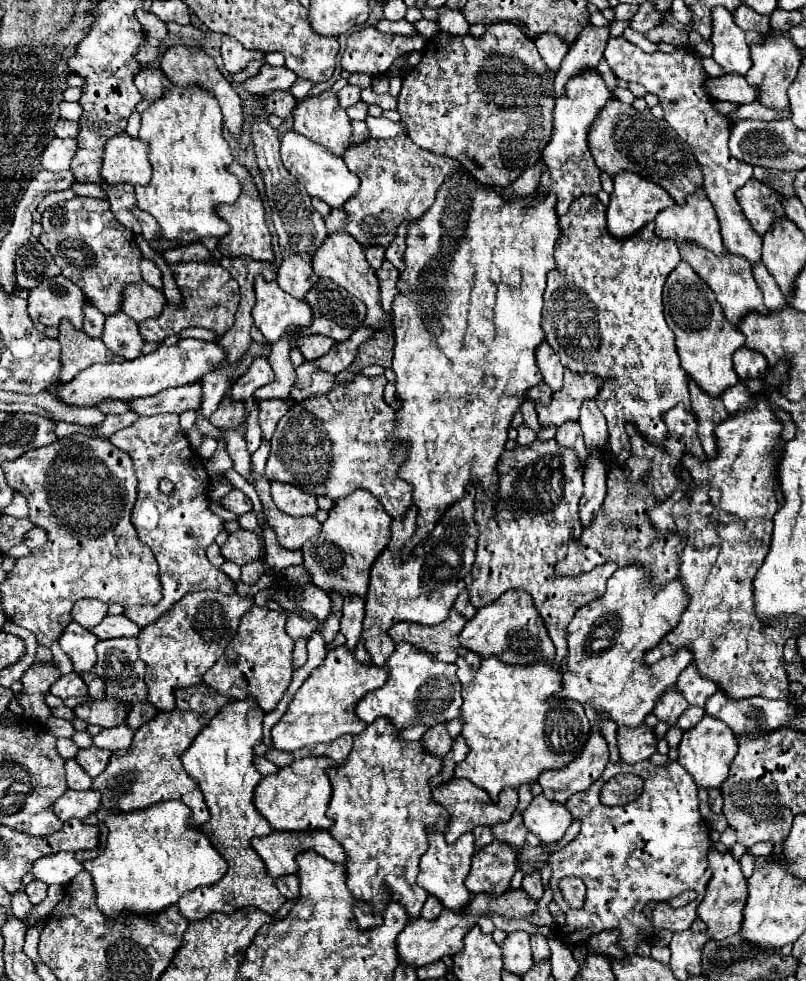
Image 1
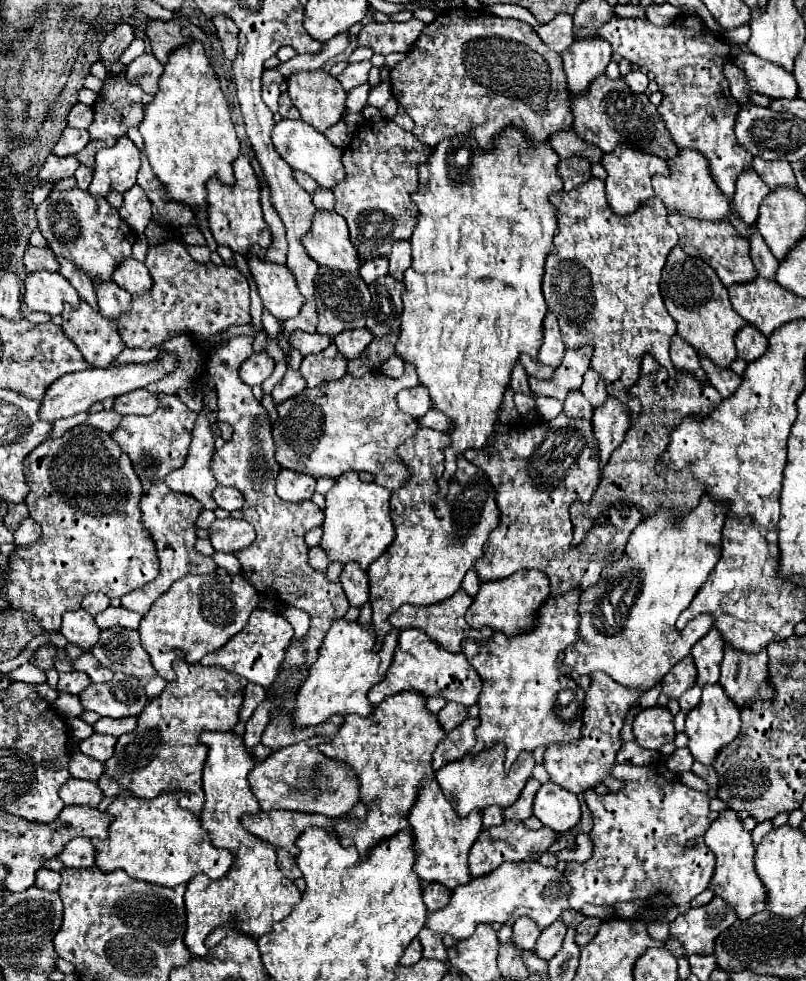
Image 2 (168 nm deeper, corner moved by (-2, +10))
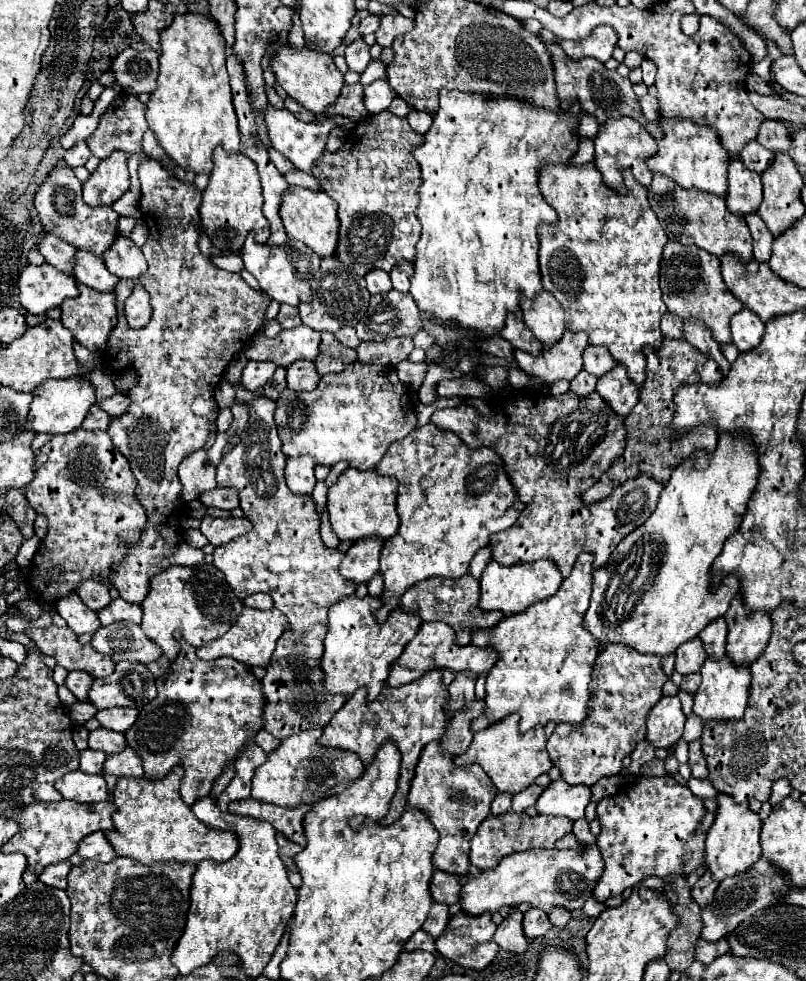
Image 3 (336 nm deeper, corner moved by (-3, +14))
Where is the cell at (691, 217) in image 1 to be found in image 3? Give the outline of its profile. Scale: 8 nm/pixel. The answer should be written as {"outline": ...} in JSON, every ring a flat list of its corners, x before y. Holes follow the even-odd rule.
{"outline":[[660,119,660,125,664,129,664,139,656,141,658,155,648,161,650,171,670,177,682,189,700,189,718,197,726,197,726,173,730,157,726,157,726,151,722,149,722,145,718,145,718,135,714,135,714,129,694,125,692,121,674,123,666,119]]}

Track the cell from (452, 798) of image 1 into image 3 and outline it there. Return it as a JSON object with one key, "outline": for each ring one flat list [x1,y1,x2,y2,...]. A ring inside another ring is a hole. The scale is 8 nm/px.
{"outline":[[506,717,498,725,490,725,490,729,476,733,468,751,454,759,456,767,474,765,474,763,478,763,486,771,486,775,492,779,492,783,500,793,510,793,510,795,524,791,530,783,534,783,538,775,546,773,552,767,550,757,546,753,544,729,532,729,530,733,520,735,518,717]]}

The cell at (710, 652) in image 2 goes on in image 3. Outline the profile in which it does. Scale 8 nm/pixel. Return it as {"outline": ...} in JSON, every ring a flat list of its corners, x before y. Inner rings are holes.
{"outline":[[724,617,714,619,700,635,698,635,704,643,704,649,708,653,708,657,724,657,724,645,726,645,726,621]]}

